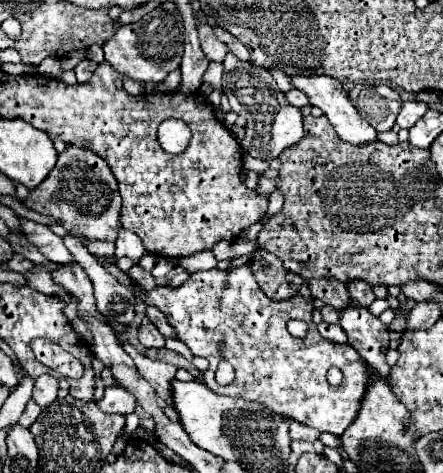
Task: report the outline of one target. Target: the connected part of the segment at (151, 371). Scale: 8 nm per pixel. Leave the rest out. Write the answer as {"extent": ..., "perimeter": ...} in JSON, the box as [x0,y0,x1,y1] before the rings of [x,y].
{"extent":[120,342,176,404],"perimeter":[[[120,342],[124,352],[130,354],[130,358],[134,360],[138,372],[142,378],[146,378],[150,382],[150,386],[156,390],[158,398],[162,398],[166,404],[168,404],[168,398],[170,398],[170,380],[174,378],[176,374],[176,366],[170,366],[166,362],[158,362],[158,360],[150,360],[148,356],[140,354],[140,350],[136,346],[132,346],[130,342]]]}

